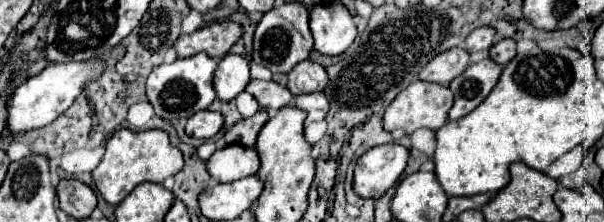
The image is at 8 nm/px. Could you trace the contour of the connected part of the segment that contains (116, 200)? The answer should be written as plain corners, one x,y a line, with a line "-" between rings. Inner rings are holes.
119,129
105,145
105,155
101,163
93,171
93,181
109,205
119,205
137,185
149,183
163,183
167,177
179,173
183,169
183,155
181,151
171,145
169,135
165,131
131,131

